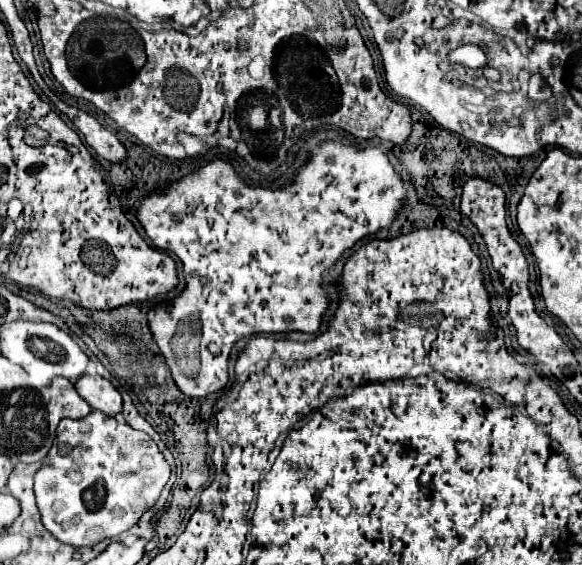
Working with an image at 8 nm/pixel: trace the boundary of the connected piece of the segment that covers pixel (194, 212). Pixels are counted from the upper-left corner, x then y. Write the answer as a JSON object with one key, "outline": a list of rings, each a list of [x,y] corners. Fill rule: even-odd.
{"outline":[[[322,143],[310,157],[310,161],[298,171],[296,181],[288,187],[264,187],[257,185],[248,185],[248,183],[239,176],[237,171],[232,169],[230,163],[226,161],[212,161],[206,167],[186,175],[184,179],[170,183],[164,191],[154,191],[152,195],[148,195],[144,199],[144,203],[138,209],[138,221],[142,223],[146,235],[152,239],[154,247],[168,251],[172,255],[176,255],[182,265],[184,265],[184,273],[186,273],[186,289],[170,303],[170,305],[154,305],[148,311],[148,323],[150,323],[150,331],[154,335],[154,341],[158,343],[170,371],[172,377],[178,385],[178,389],[192,399],[202,399],[210,393],[216,393],[220,389],[226,387],[228,383],[228,357],[232,347],[236,345],[236,341],[240,341],[242,337],[250,337],[250,335],[262,335],[262,333],[286,333],[286,331],[302,331],[302,333],[318,333],[322,315],[328,307],[328,297],[324,293],[324,289],[320,287],[320,275],[324,269],[332,267],[336,263],[336,259],[350,249],[358,239],[376,233],[382,227],[388,227],[396,215],[402,209],[402,203],[406,199],[406,189],[400,181],[400,175],[394,171],[392,163],[388,161],[388,157],[378,149],[378,147],[366,147],[366,149],[358,149],[352,147],[350,143]]]}

